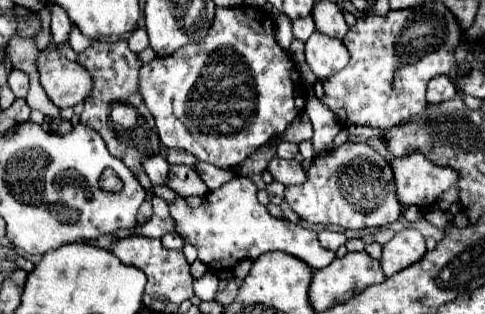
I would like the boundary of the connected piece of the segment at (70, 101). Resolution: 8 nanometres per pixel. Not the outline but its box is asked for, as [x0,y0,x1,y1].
[35,46,93,108]

